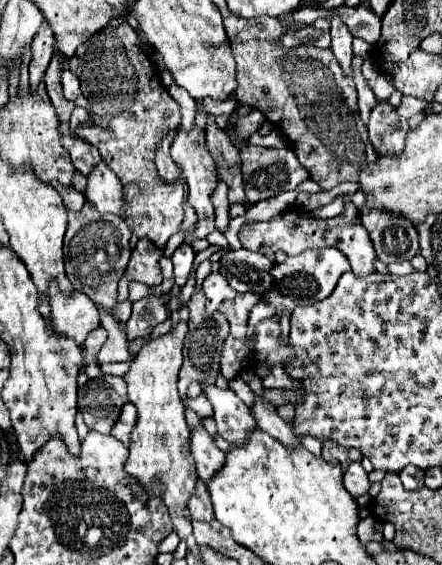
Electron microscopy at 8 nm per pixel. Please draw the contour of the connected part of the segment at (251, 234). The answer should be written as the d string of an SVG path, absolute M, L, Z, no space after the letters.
M346 202L346 212L338 218L332 220L312 220L308 214L304 212L296 212L296 210L288 210L282 212L280 216L272 218L270 222L250 222L240 230L240 242L244 248L260 252L260 254L270 254L270 252L286 252L288 256L300 254L304 250L312 250L312 248L322 248L322 246L334 246L338 248L352 264L352 272L360 274L360 278L364 278L366 274L376 272L374 270L374 262L376 262L376 254L374 248L370 246L370 238L366 234L366 228L360 224L358 216L356 216L356 206L352 202Z

